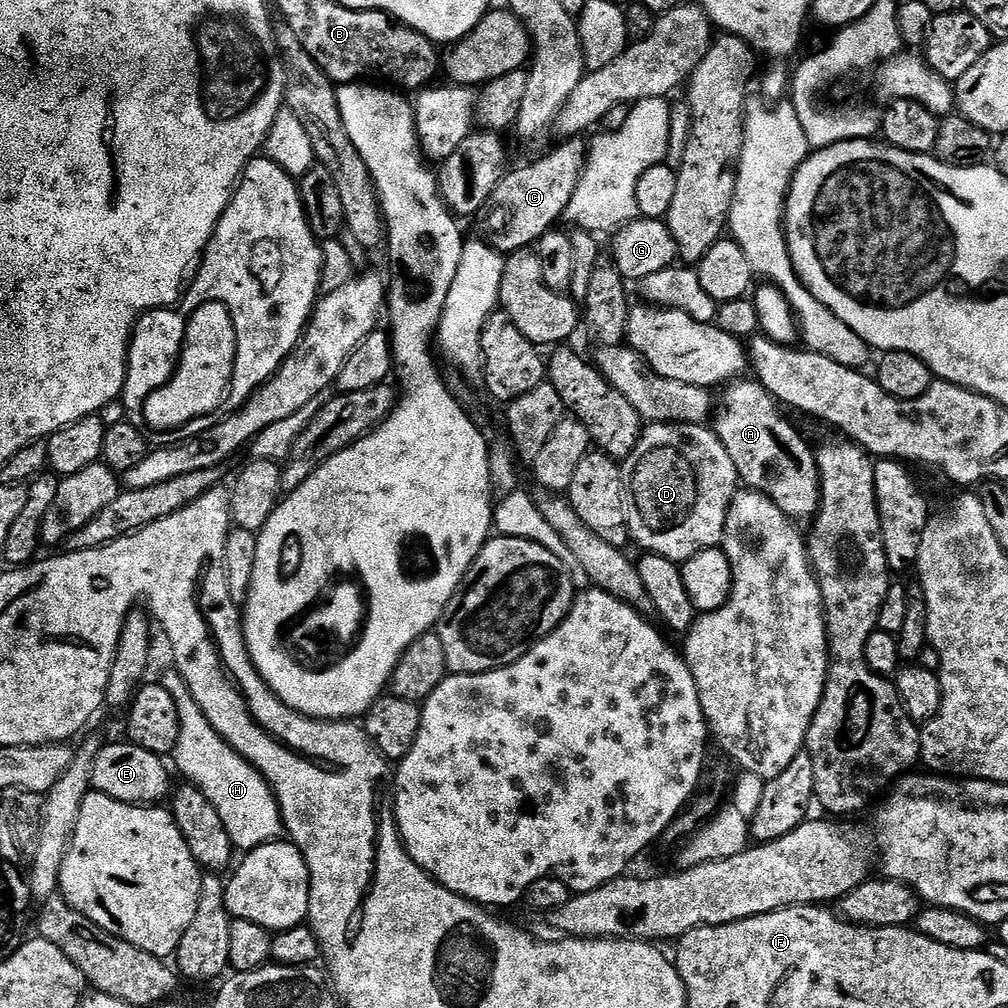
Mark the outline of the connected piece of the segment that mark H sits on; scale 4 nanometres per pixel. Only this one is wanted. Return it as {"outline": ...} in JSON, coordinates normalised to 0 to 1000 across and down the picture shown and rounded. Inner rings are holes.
{"outline":[[[168,665],[161,672],[161,678],[165,685],[169,685],[179,709],[179,727],[173,747],[175,762],[184,770],[182,773],[193,780],[210,797],[212,804],[216,804],[224,819],[224,827],[228,827],[230,832],[231,842],[249,843],[277,834],[282,825],[282,813],[262,769],[247,754],[241,754],[215,728],[212,720],[208,720],[178,667]]]}

